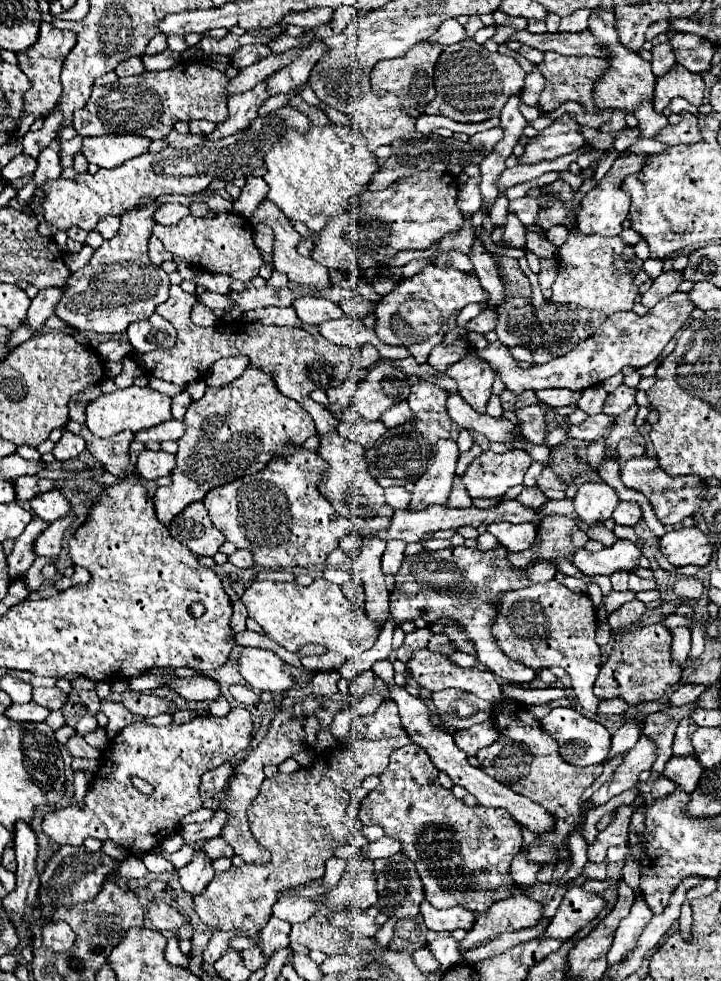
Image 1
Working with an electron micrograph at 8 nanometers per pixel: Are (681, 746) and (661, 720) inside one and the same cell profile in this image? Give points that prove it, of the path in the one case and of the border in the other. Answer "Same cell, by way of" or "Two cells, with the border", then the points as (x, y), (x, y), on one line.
Two cells, with the border (672, 756), (671, 748), (679, 723), (682, 721), (682, 719), (684, 719), (690, 714), (690, 711), (696, 708)

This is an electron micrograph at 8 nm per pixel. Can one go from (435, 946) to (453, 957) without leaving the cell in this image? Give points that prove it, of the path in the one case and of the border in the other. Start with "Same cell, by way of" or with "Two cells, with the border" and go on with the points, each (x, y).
Same cell, by way of (447, 957)

